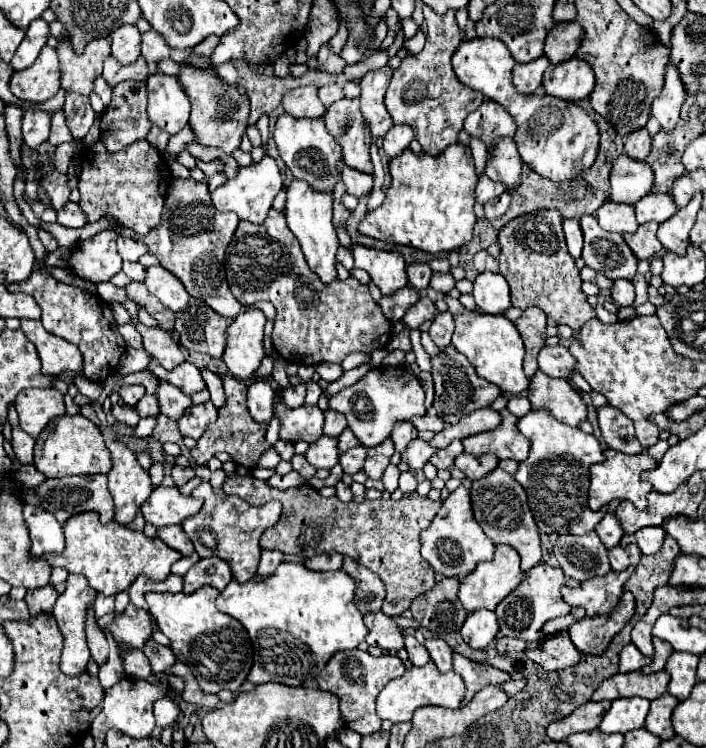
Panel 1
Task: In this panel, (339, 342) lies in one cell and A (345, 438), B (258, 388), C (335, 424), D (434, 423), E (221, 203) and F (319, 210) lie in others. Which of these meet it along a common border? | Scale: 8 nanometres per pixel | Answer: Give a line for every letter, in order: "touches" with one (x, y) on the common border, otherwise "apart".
A: apart
B: apart
C: apart
D: apart
E: touches (257, 223)
F: touches (304, 255)

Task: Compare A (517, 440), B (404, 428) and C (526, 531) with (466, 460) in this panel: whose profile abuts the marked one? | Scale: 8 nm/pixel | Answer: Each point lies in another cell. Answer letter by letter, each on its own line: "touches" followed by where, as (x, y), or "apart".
A: touches (482, 455)
B: apart
C: touches (485, 475)

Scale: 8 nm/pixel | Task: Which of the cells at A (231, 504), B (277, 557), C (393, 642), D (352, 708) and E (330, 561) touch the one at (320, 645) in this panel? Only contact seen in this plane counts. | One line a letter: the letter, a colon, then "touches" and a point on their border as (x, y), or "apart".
A: touches (245, 582)
B: touches (273, 572)
C: touches (365, 627)
D: touches (328, 661)
E: touches (319, 571)

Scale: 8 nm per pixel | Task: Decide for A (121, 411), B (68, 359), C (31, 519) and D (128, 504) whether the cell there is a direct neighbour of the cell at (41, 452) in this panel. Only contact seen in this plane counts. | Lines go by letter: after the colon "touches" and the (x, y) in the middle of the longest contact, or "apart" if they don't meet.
A: apart
B: apart
C: apart
D: touches (109, 455)

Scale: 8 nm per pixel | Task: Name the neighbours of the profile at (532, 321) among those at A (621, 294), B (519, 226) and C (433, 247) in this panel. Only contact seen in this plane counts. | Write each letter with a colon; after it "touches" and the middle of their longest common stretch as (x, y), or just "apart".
A: apart
B: touches (536, 307)
C: apart

